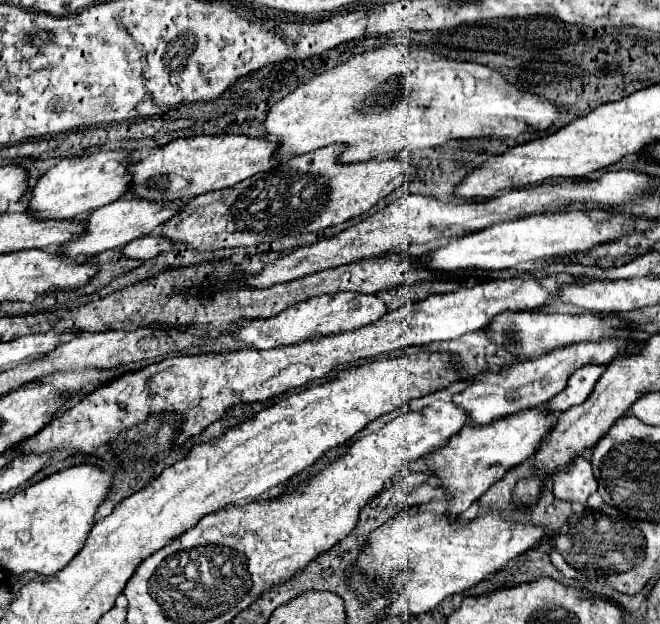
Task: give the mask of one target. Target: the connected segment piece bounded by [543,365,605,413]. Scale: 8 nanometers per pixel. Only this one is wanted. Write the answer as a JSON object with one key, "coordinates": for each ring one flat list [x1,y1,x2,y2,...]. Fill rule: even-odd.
{"coordinates":[[585,365,581,369,577,369,571,377,567,387,555,395,549,403,543,405,545,411,553,411,553,413,563,413,567,411,571,405,581,405,593,391,597,379,603,375,605,365]]}

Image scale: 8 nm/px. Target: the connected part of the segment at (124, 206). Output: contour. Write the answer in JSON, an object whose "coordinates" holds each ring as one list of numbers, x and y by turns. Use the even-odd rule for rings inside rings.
{"coordinates":[[119,199,115,203,99,207,97,211,91,211,89,219,85,219,87,233,81,235,79,239,73,239,73,241,65,243,61,247,61,251,69,259,83,259,83,257,103,253,107,249,123,247,133,239,139,239,139,237,145,237,145,235,153,233,159,225,169,221,169,217,179,213,183,209,183,205,185,203,181,199,177,199,173,203,153,203,153,201,147,201,147,199]]}

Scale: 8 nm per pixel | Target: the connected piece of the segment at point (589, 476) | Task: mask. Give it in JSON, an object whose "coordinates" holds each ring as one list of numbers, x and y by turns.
{"coordinates":[[577,457,573,463,557,471,553,477,553,495,569,503,585,503,589,495,597,491,597,479,593,475,591,463]]}

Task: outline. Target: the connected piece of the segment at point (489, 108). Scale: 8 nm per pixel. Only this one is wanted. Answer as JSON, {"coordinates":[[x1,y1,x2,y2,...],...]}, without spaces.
{"coordinates":[[385,45,385,47,377,47,373,51,365,51,361,55,355,55,351,57,347,63,341,63,339,67,327,71,327,73,321,73,317,75,317,79,311,79,309,83,303,83,299,85,293,93,289,93,285,99,281,99,279,103,275,103,271,107,271,111,267,113,267,119,265,119,265,129,267,129,267,135,273,135,277,137,277,141,281,143,279,147,279,157,281,155,301,155,301,153,309,153,313,149,321,149,325,145,331,145,331,143,345,143,347,145,347,151,339,157,343,163,357,163,357,161,371,161,371,159,377,159,377,157,385,157,385,155,393,155,395,151,411,151,411,149,429,149,429,147,441,147,443,143,447,143,449,139,487,139,487,137,515,137,515,135,521,135,523,131,547,131,551,127,555,127,557,123,557,115,563,111,565,107,553,103,553,101,547,101,545,97,539,97,539,95,533,95,529,91,523,91,523,89,517,89,514,84,509,83,507,79,497,72,489,69,489,67,483,67,483,65,477,65,477,63,471,63,467,65,467,61,455,61,455,59,447,59,447,57,435,57,431,53,425,53,423,49,415,49,415,47,405,47,405,45]]}

